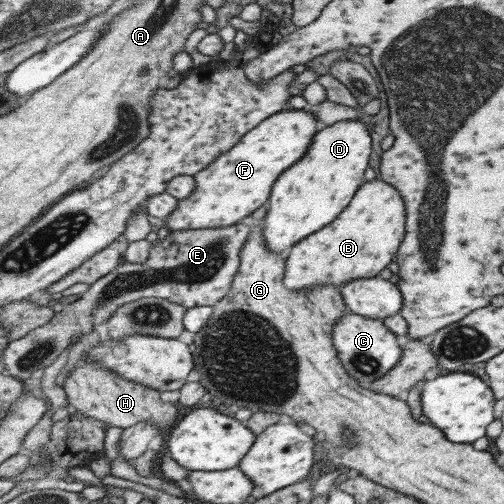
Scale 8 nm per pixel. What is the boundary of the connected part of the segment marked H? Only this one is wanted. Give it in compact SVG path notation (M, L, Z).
M80 360L67 375L65 392L71 409L121 429L132 428L138 422L155 422L162 434L167 435L167 428L171 428L179 416L175 403L163 402L157 389L127 379L101 363L85 363Z

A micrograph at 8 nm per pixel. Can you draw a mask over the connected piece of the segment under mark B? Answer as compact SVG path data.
M381 179L363 180L347 212L314 234L299 240L287 253L286 284L291 289L307 289L329 283L339 287L351 279L378 276L403 240L405 207L397 189Z

